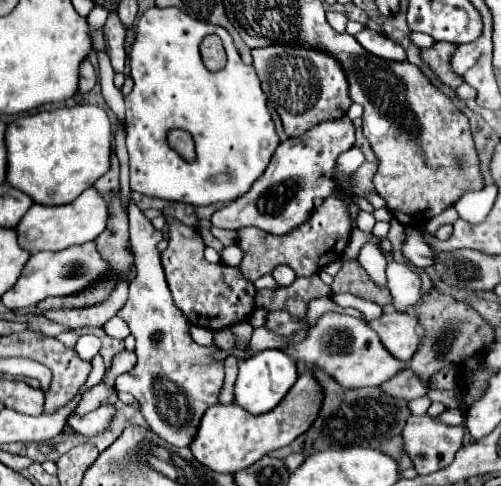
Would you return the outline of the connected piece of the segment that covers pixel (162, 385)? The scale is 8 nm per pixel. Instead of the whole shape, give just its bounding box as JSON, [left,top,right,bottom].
[116,201,224,447]

